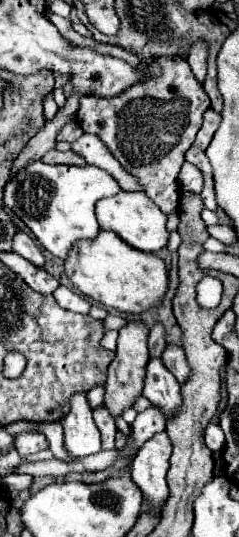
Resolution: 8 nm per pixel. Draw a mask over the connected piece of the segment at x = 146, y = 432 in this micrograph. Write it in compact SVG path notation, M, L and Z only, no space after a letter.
M150 405L142 413L138 413L138 417L132 423L134 439L136 439L132 455L136 455L136 451L140 449L140 445L146 439L150 439L158 431L164 431L164 425L166 425L166 415L162 415L162 411L158 411L158 407L154 407L154 405Z

